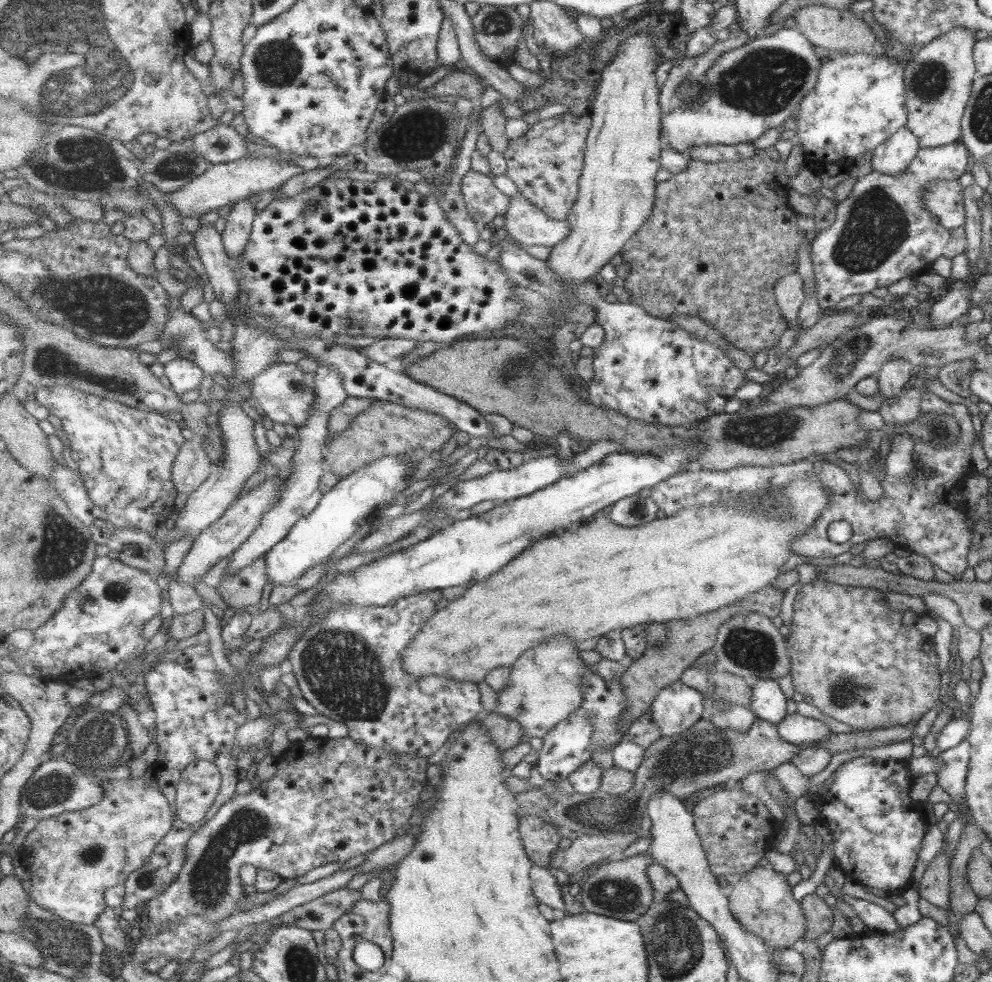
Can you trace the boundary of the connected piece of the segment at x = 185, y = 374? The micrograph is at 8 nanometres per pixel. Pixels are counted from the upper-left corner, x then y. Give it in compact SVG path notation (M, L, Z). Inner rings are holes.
M179 357L164 364L164 373L177 394L197 390L206 377L195 362Z

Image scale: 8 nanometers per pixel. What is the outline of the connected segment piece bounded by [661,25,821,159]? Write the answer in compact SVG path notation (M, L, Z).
M778 25L768 34L754 41L743 43L724 52L715 59L714 65L706 70L708 95L696 108L674 108L662 117L662 132L667 135L669 146L690 159L690 150L701 145L735 145L759 138L766 130L779 127L789 118L803 95L815 84L819 72L819 60L811 44L797 29Z

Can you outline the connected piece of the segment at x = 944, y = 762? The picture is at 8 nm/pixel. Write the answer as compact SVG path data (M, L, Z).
M963 739L957 746L937 752L933 756L910 757L906 767L911 778L934 772L937 785L950 796L953 803L964 802L964 780L968 765L969 745Z

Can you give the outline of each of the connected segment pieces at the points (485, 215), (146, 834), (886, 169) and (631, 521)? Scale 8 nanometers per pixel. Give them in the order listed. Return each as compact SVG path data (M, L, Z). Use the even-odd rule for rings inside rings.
M472 169L463 179L462 191L470 217L480 226L490 226L499 214L505 215L512 201L493 184L493 177Z
M142 776L136 779L107 779L104 781L104 784L107 784L107 787L103 801L89 809L67 812L53 818L47 818L47 820L39 821L37 826L27 834L22 844L23 856L25 856L25 861L29 864L29 868L31 868L31 874L33 874L31 876L31 899L37 904L48 908L55 920L95 925L98 918L104 914L104 910L108 907L105 903L105 892L116 885L125 885L131 873L135 873L137 869L145 866L145 863L153 857L153 853L155 853L155 849L157 849L159 843L167 837L167 833L174 826L174 812L169 806L166 794L163 793L163 790L159 790L160 786L155 778Z
M907 126L897 130L871 151L870 166L885 175L902 172L919 150L917 139Z
M633 495L618 500L610 510L609 517L621 526L634 527L657 519L658 504L649 497Z

